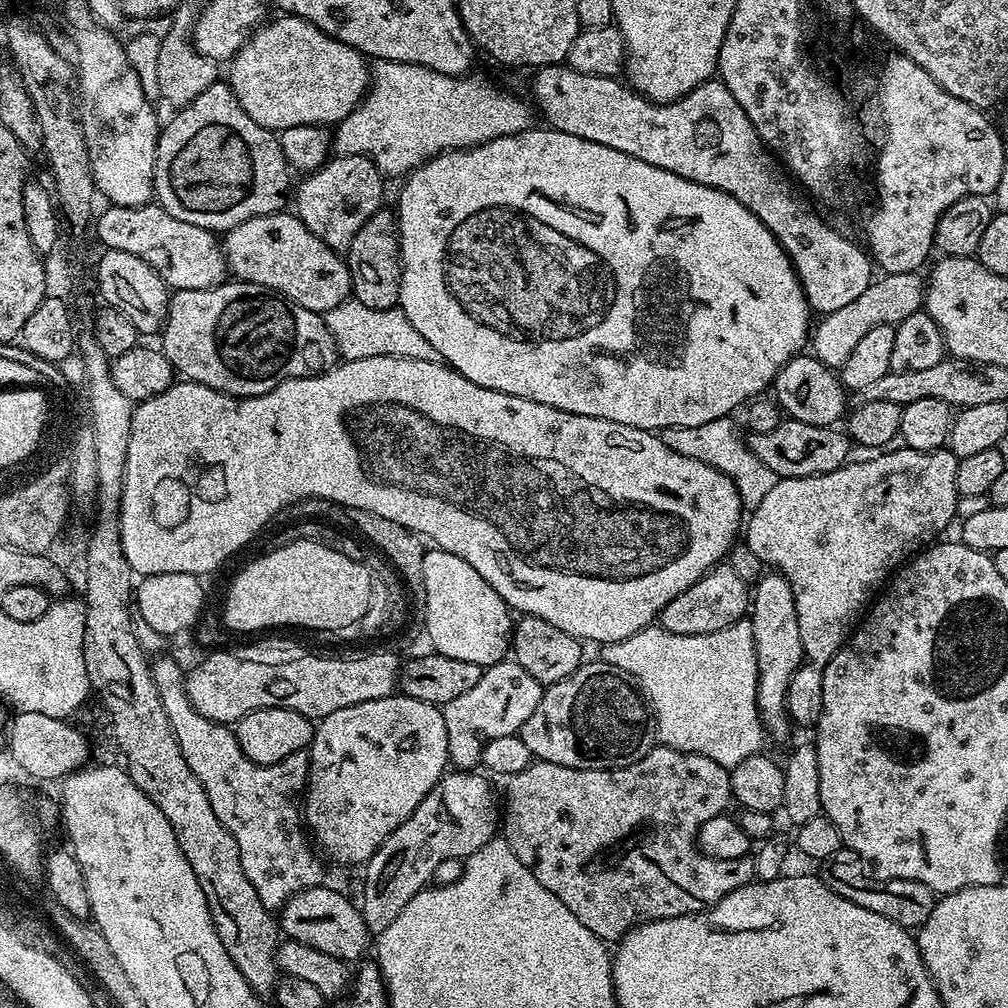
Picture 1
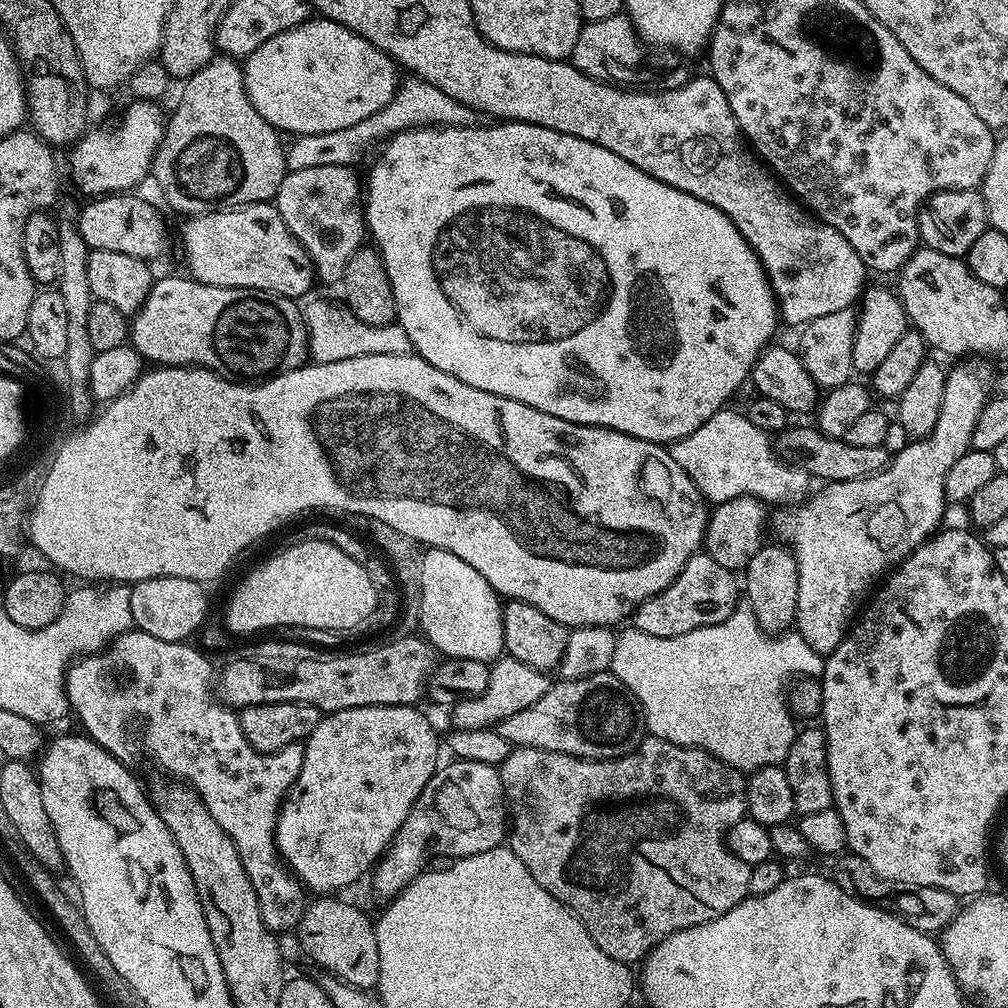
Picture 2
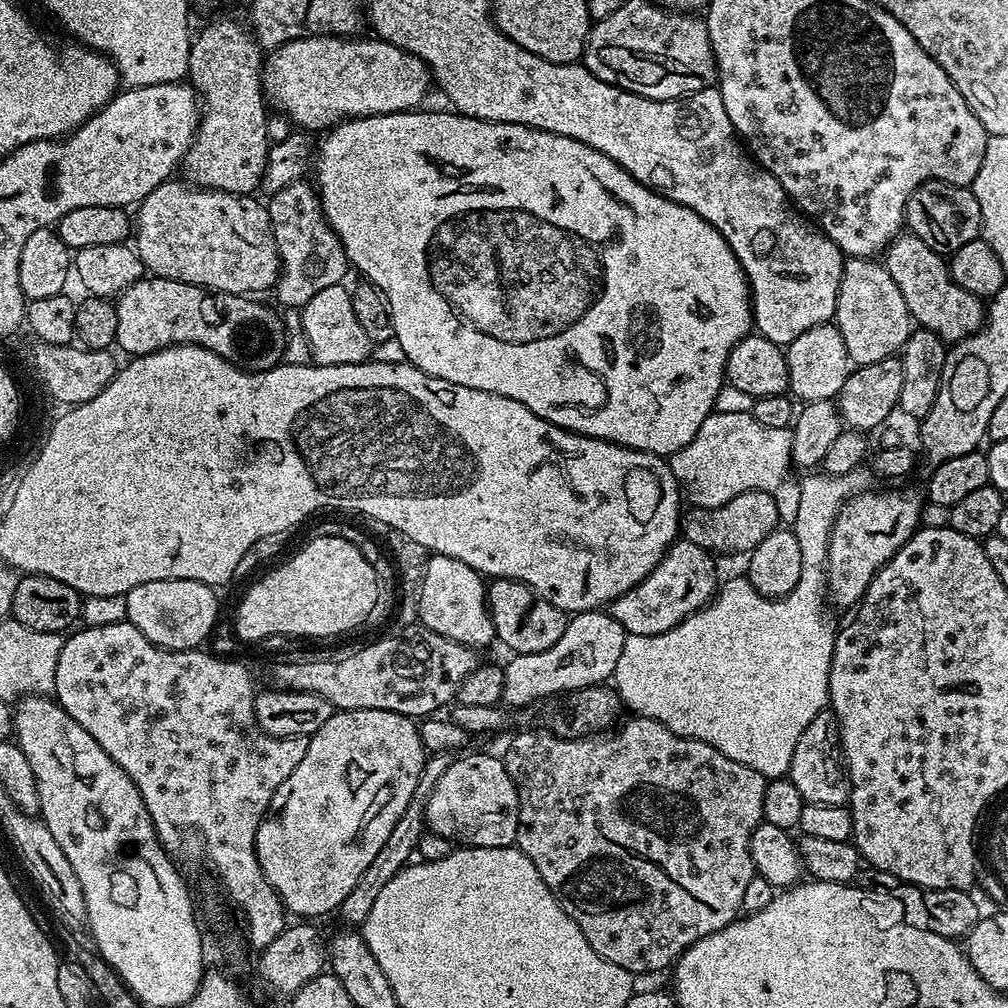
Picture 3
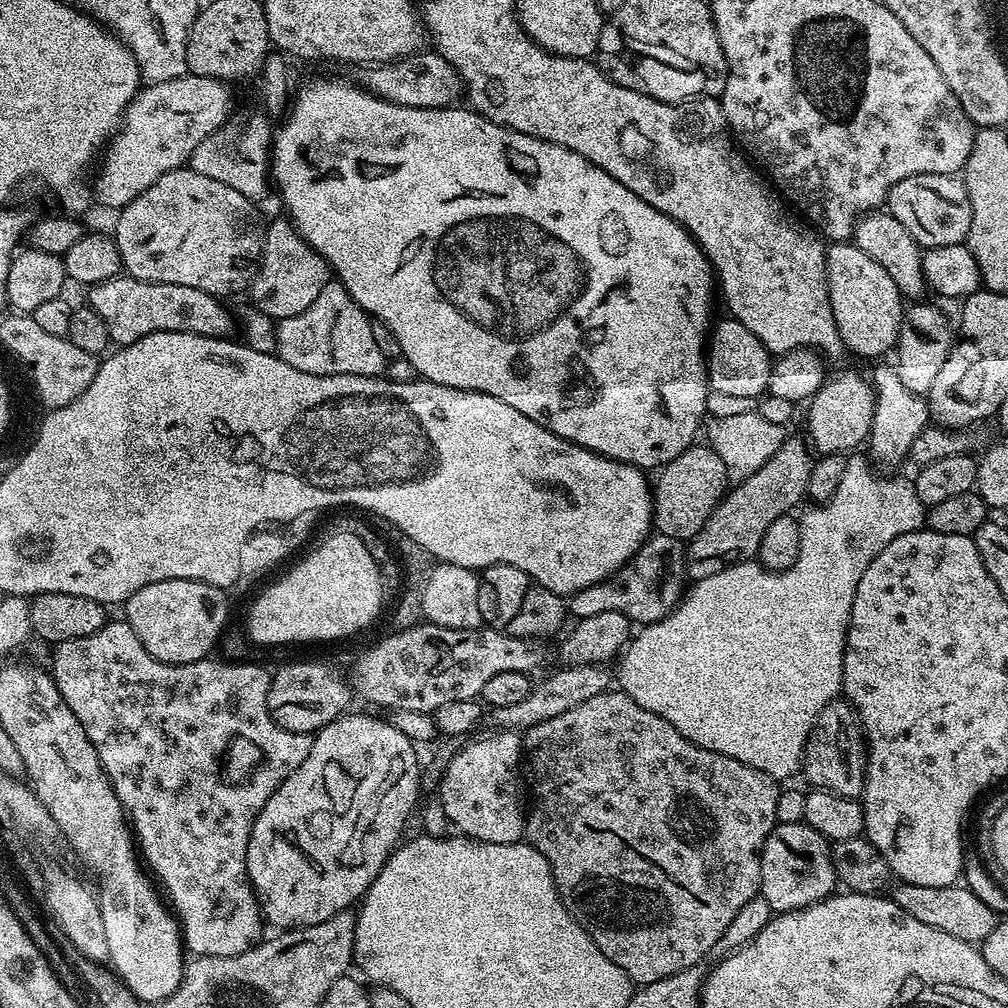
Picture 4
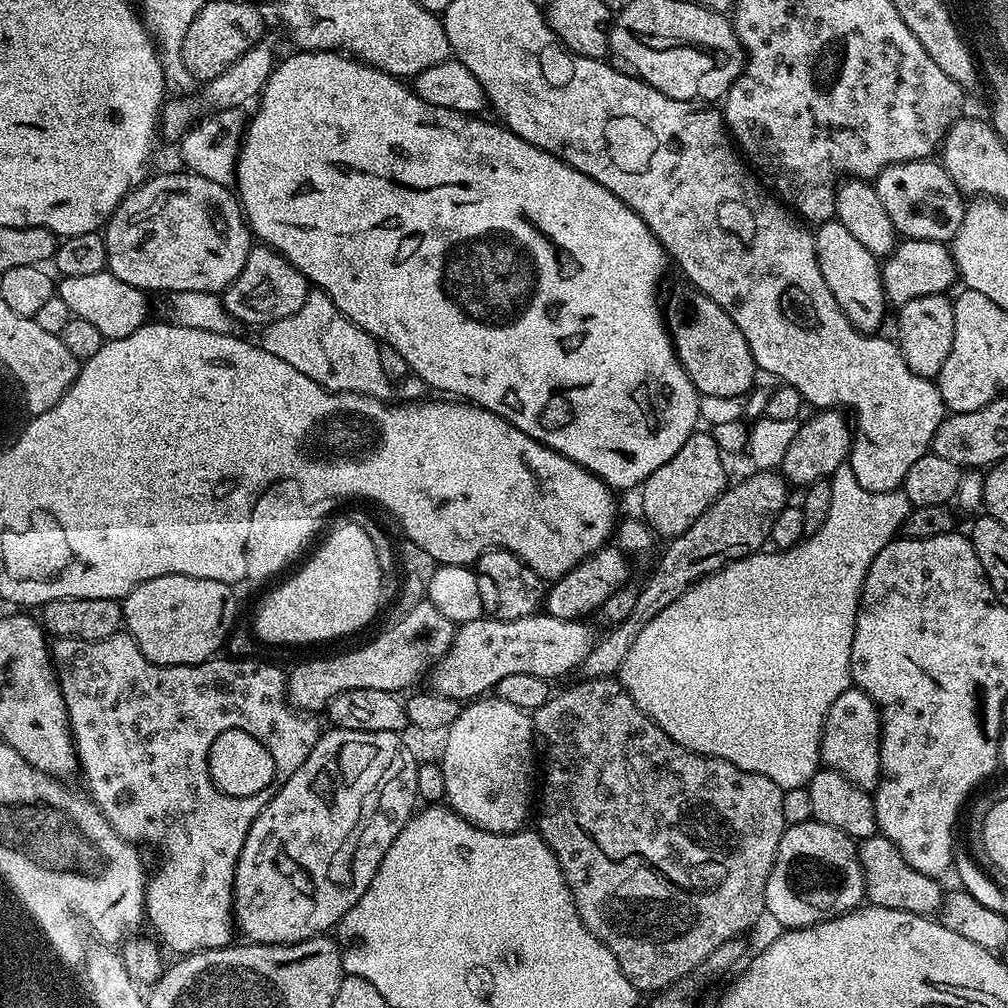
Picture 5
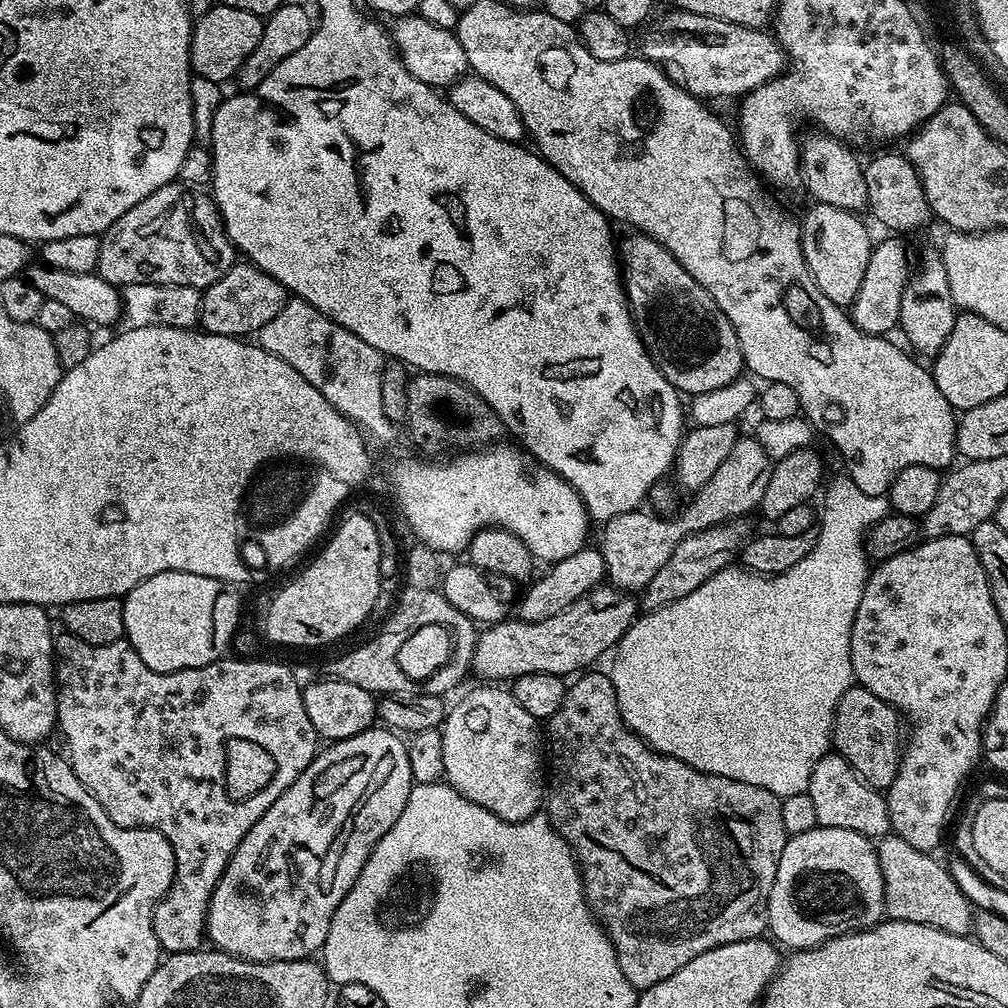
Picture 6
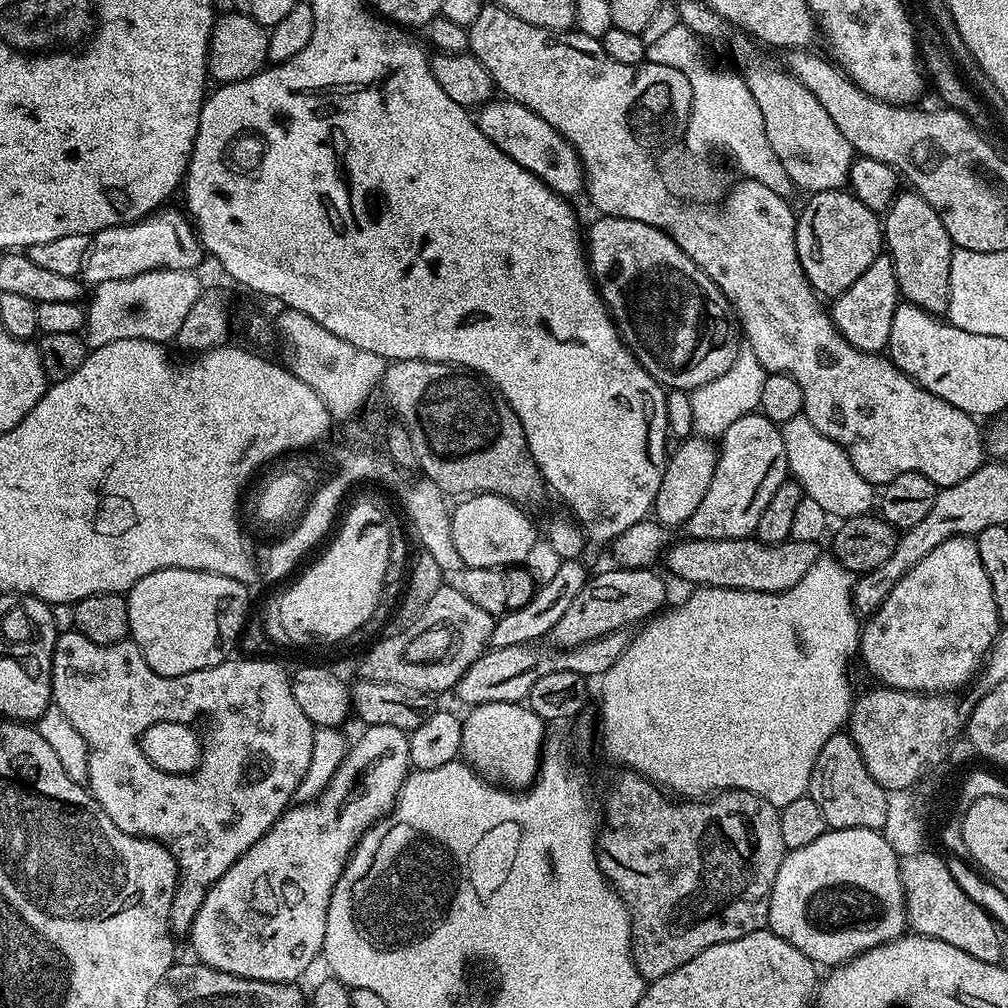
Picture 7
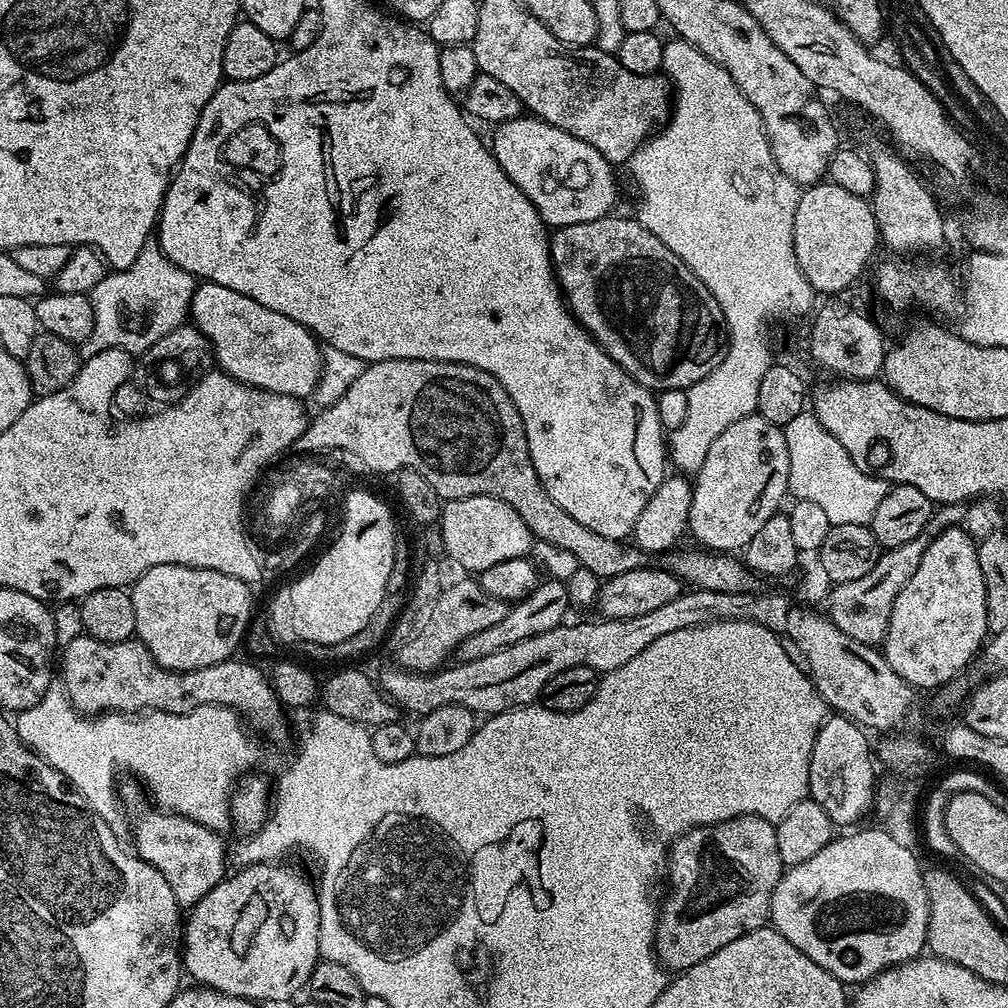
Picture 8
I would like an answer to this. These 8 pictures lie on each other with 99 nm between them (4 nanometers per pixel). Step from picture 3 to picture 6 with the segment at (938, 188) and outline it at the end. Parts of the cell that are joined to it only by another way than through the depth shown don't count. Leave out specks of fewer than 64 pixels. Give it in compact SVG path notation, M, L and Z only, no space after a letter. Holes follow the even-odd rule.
M884 152L881 156L876 156L872 161L867 161L864 169L866 178L866 194L868 195L867 211L872 211L872 216L880 224L885 224L889 228L889 233L904 234L900 232L912 232L915 228L920 228L929 219L933 219L932 208L928 204L926 190L922 186L919 174L914 170L914 166L908 161L907 155L896 152Z

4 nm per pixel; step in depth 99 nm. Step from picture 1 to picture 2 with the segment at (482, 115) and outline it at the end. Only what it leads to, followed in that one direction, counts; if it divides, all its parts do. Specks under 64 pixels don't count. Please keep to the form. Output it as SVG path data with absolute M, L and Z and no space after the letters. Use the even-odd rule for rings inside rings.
M408 78L397 88L396 97L385 108L378 110L378 114L370 114L370 118L358 122L358 126L350 126L346 130L293 139L293 144L287 145L286 159L291 170L306 170L310 166L352 166L357 163L355 160L362 159L368 151L371 153L395 132L433 126L468 126L473 123L472 119L474 113L471 108L442 94L442 90L430 86L430 82Z

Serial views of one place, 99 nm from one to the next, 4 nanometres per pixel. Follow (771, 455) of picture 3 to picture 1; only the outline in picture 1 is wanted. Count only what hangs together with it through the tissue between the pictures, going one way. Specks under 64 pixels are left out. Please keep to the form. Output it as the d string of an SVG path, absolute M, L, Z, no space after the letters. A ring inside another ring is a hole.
M725 418L722 420L715 420L714 422L702 422L702 426L674 426L673 428L662 428L659 429L658 435L660 437L660 441L669 448L671 452L674 454L682 454L686 458L694 458L698 462L702 462L706 466L714 466L719 472L721 472L724 476L729 476L731 480L734 482L734 486L740 491L740 503L741 505L747 506L749 509L754 509L758 506L758 502L762 502L762 498L766 498L766 494L770 494L770 490L776 485L778 477L775 476L774 473L770 470L770 466L764 465L760 459L754 458L754 454L748 448L745 437L742 435L740 437L741 429L738 427L736 429L735 419Z

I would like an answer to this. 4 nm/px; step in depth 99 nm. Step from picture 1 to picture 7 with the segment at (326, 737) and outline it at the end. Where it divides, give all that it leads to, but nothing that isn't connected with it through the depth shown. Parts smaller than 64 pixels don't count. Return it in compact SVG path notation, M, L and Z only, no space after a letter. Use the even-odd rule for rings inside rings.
M368 726L363 731L356 745L345 751L344 761L319 797L289 807L274 826L270 826L268 833L258 838L258 842L210 886L202 906L198 906L190 933L199 963L238 978L290 984L299 981L299 976L323 953L330 894L334 894L334 886L356 843L396 805L400 787L410 771L406 733L394 726Z

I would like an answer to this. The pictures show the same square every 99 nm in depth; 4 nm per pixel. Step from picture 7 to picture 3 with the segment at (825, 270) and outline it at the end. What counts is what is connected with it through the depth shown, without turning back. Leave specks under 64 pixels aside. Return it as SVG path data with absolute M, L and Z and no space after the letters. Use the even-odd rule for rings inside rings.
M866 256L845 259L834 325L841 332L849 361L856 366L897 355L914 330L906 298L902 298L902 290L890 278L890 270L879 259Z

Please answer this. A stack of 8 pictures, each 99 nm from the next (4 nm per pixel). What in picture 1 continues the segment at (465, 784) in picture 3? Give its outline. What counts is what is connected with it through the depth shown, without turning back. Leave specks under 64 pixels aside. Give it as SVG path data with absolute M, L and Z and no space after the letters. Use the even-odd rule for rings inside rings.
M456 770L453 773L441 777L406 822L402 822L363 865L365 892L362 911L373 933L379 934L392 917L402 912L402 907L410 898L427 887L442 861L465 859L497 833L500 808L491 784L472 770Z

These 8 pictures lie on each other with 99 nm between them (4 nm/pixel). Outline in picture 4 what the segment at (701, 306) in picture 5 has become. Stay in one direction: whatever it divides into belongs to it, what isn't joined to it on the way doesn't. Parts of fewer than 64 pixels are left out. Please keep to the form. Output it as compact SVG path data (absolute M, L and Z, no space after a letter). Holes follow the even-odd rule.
M731 318L719 320L715 321L710 332L710 339L706 344L709 389L722 394L735 394L741 398L759 398L765 395L768 392L772 372L773 353L768 352L766 346L762 346L762 342L758 342L758 338L754 338L754 334L750 334L750 330L746 330L746 326L742 326L742 322Z

